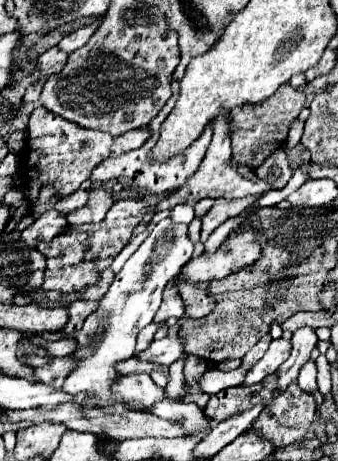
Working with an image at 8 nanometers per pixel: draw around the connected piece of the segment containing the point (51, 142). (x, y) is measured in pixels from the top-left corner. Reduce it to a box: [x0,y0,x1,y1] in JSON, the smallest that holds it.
[19,107,149,219]

